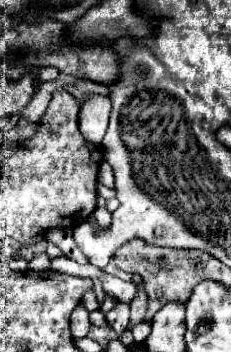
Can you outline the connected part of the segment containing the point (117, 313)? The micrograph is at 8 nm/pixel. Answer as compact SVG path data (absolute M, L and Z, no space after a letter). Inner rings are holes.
M118 303L114 309L110 309L106 313L106 321L108 325L114 329L114 331L124 331L128 327L128 315L130 315L130 309L126 303Z

